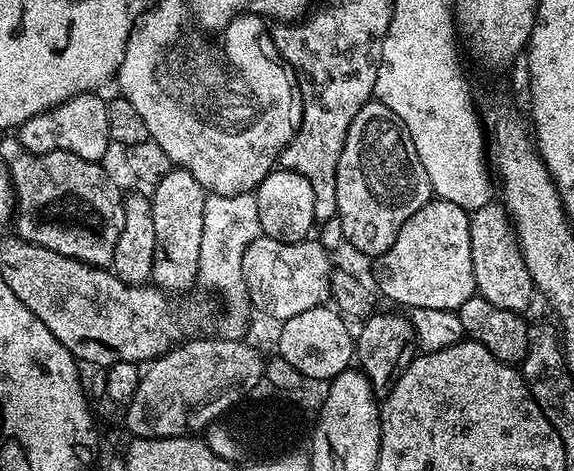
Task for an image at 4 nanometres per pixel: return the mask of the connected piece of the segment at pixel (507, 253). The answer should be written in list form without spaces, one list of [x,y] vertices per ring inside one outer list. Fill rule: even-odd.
[[[493,202],[471,213],[470,262],[474,270],[476,290],[482,299],[502,310],[527,313],[527,308],[532,304],[532,296],[534,297],[532,279],[522,258],[512,217],[508,215],[503,203]]]

